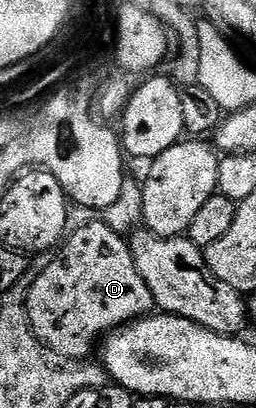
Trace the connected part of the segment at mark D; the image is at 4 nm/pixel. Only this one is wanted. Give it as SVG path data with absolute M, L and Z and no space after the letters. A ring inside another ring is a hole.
M103 223L90 224L87 228L72 233L62 243L62 250L63 254L56 253L51 258L49 268L45 268L45 272L37 276L33 288L27 290L27 315L35 335L54 354L68 360L87 360L90 359L95 341L97 346L100 339L119 327L148 317L156 309L156 304L145 280L141 280L141 272L137 272L128 239L113 228Z

